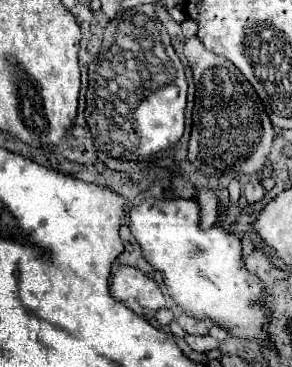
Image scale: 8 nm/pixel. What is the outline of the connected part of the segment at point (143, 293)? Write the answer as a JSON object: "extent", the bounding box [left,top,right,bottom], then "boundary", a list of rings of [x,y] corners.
{"extent":[112,267,166,311],"boundary":[[[122,267],[112,275],[112,297],[118,301],[136,299],[138,305],[158,311],[166,307],[166,297],[160,287],[134,267]]]}

